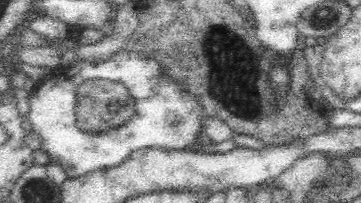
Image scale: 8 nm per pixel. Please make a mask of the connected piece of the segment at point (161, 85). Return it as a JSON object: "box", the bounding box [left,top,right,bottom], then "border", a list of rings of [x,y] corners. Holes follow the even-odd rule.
{"box":[25,49,208,178],"border":[[[121,49],[121,51],[117,50],[116,52],[113,52],[108,58],[97,60],[94,62],[89,62],[87,60],[76,60],[73,61],[73,63],[69,63],[69,65],[65,66],[57,66],[54,69],[52,69],[51,77],[48,76],[41,81],[39,81],[38,85],[35,85],[32,89],[30,89],[29,92],[29,113],[25,116],[25,119],[29,122],[29,125],[31,125],[31,130],[35,134],[39,134],[39,137],[41,137],[41,147],[43,148],[42,151],[45,151],[47,154],[49,154],[50,161],[58,163],[63,169],[65,169],[66,174],[68,175],[68,178],[75,178],[80,177],[81,174],[89,173],[91,171],[96,171],[99,169],[105,169],[109,167],[115,167],[119,165],[123,160],[127,159],[131,155],[131,153],[134,153],[135,151],[138,151],[139,149],[161,149],[165,152],[171,152],[171,151],[187,151],[187,152],[195,152],[199,151],[203,145],[201,145],[201,133],[206,132],[207,137],[207,131],[205,130],[205,117],[208,117],[205,114],[205,109],[203,105],[198,101],[197,96],[195,94],[185,90],[175,78],[172,78],[165,72],[165,68],[163,68],[163,64],[159,64],[159,62],[155,61],[155,58],[151,58],[149,56],[145,56],[143,52],[139,52],[139,50],[131,50],[127,51],[126,49]],[[90,79],[107,79],[109,81],[117,81],[121,82],[129,92],[129,95],[133,97],[133,100],[135,101],[135,113],[125,123],[125,125],[119,125],[119,127],[115,129],[109,129],[107,131],[103,131],[100,133],[85,133],[79,127],[77,127],[77,123],[75,120],[75,92],[76,87],[78,85],[81,85],[84,81],[90,80]]]}

